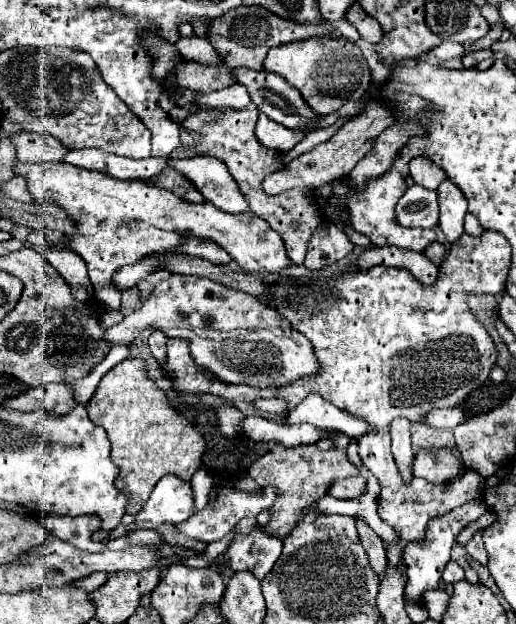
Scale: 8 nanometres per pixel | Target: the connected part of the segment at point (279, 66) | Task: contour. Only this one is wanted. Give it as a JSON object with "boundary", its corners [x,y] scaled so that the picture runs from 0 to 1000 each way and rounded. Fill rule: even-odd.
{"boundary":[[[601,59],[566,66],[519,82],[512,111],[547,120],[570,136],[589,162],[616,181],[640,184],[655,178],[671,162],[698,162],[717,139],[717,111],[698,75],[667,59]]]}

